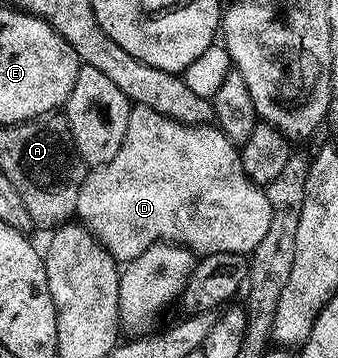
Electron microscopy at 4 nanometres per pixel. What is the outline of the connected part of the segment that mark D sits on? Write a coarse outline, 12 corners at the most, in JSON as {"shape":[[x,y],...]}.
{"shape":[[131,105],[77,217],[122,264],[248,256],[272,204],[215,125]]}

